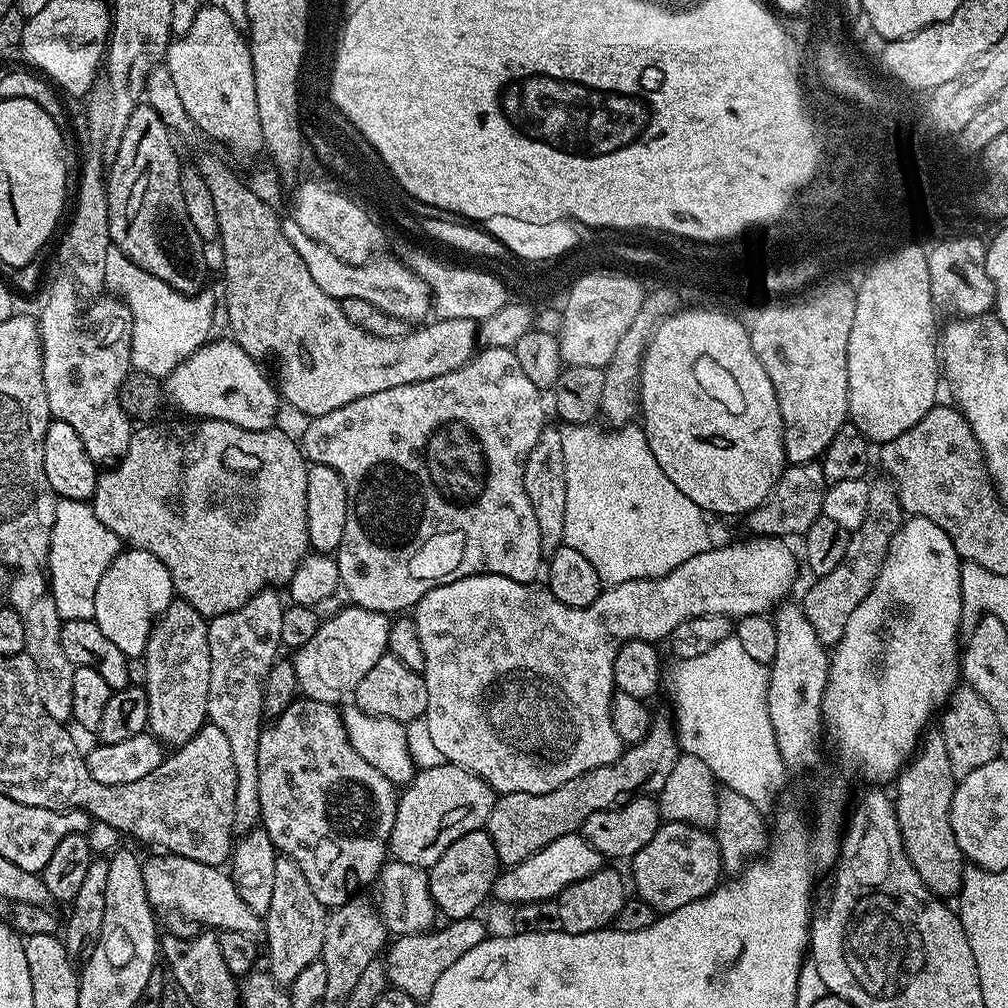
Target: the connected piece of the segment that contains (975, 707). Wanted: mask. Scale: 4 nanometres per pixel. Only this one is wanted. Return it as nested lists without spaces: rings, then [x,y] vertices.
[[[961,683],[953,690],[939,720],[938,730],[946,742],[946,758],[950,758],[950,770],[954,770],[956,781],[986,766],[986,762],[994,762],[1001,755],[1002,737],[998,717],[994,710],[990,710],[990,702],[986,702],[986,698],[982,698],[982,694],[968,684]]]

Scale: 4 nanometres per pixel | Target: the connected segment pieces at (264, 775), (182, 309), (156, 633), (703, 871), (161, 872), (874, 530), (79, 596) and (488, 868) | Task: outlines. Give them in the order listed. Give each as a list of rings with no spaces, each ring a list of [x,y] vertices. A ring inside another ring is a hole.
[[[298,698],[282,715],[261,727],[258,738],[258,802],[260,824],[270,834],[277,853],[288,856],[306,874],[314,898],[326,910],[341,908],[363,884],[377,879],[389,855],[388,839],[394,830],[397,785],[370,766],[350,746],[341,709],[335,704]]]
[[[111,247],[106,250],[106,278],[105,285],[115,295],[127,304],[132,312],[132,368],[138,372],[145,372],[151,376],[167,378],[176,367],[190,354],[194,354],[203,344],[209,343],[212,332],[212,311],[218,308],[218,300],[205,290],[195,296],[184,296],[178,290],[174,290],[162,278],[154,278],[142,266],[138,266],[122,250]]]
[[[179,598],[173,599],[172,605],[168,607],[165,612],[156,621],[152,627],[152,633],[148,639],[148,644],[144,648],[142,655],[142,662],[144,662],[144,681],[142,687],[148,696],[148,728],[151,735],[155,736],[160,741],[161,745],[169,746],[173,749],[182,747],[186,742],[190,742],[190,738],[194,738],[200,733],[200,729],[204,727],[208,720],[208,695],[210,694],[210,642],[208,641],[208,620],[202,614],[198,614],[198,610],[194,610],[194,606],[190,606],[190,602],[181,600]]]
[[[673,820],[661,823],[658,834],[632,857],[630,867],[630,884],[636,887],[635,895],[660,914],[673,912],[710,894],[722,880],[720,847],[715,835],[707,828],[695,828]]]
[[[171,854],[156,855],[160,856],[152,856],[149,860],[143,861],[143,870],[149,904],[161,921],[169,920],[172,924],[200,924],[196,926],[220,932],[238,930],[242,934],[250,934],[254,937],[259,937],[264,932],[263,919],[258,914],[254,914],[254,910],[250,910],[246,902],[242,902],[242,894],[238,894],[231,875],[223,867],[194,862],[194,858],[182,858]]]
[[[887,478],[873,479],[870,483],[870,499],[866,505],[866,519],[862,526],[854,530],[848,538],[846,558],[830,570],[830,574],[813,579],[808,593],[802,599],[802,607],[806,618],[810,618],[810,626],[814,626],[814,634],[826,646],[834,646],[842,638],[842,630],[846,630],[846,622],[850,614],[858,607],[858,602],[870,594],[878,574],[882,570],[882,562],[886,558],[886,550],[900,525],[904,523],[906,513],[896,496],[896,485]]]
[[[57,499],[52,541],[48,551],[47,573],[54,606],[58,606],[61,621],[90,620],[94,614],[94,590],[106,574],[106,566],[122,551],[122,541],[115,536],[94,514],[86,500]]]
[[[488,831],[462,834],[462,838],[446,846],[446,854],[442,854],[442,858],[438,858],[438,862],[434,862],[434,866],[427,869],[430,894],[439,915],[448,920],[476,916],[484,904],[484,899],[492,896],[492,888],[496,885],[496,877],[501,871],[498,850],[494,850],[494,842]]]

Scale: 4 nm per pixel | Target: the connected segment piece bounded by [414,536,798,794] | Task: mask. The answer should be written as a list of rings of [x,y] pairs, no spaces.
[[[761,536],[748,538],[745,544],[724,544],[721,548],[712,546],[708,551],[687,559],[665,576],[650,580],[627,580],[621,584],[605,587],[597,600],[590,602],[590,606],[585,608],[575,608],[558,602],[558,598],[554,598],[554,594],[549,592],[547,587],[540,585],[539,588],[539,583],[523,584],[514,582],[514,578],[506,578],[498,574],[458,578],[458,582],[446,582],[430,590],[414,605],[414,619],[418,626],[418,638],[422,641],[422,652],[426,654],[424,672],[428,681],[426,690],[428,705],[422,719],[430,726],[434,747],[444,755],[447,763],[462,766],[475,776],[481,776],[498,794],[505,792],[546,794],[570,782],[570,778],[578,778],[578,774],[586,774],[586,770],[613,764],[626,747],[624,741],[620,740],[618,730],[614,728],[612,721],[612,697],[616,692],[614,658],[618,658],[618,650],[621,646],[631,640],[667,641],[672,631],[682,626],[682,622],[686,622],[686,618],[698,618],[706,614],[722,614],[729,618],[739,618],[750,614],[762,616],[771,613],[773,609],[789,599],[788,591],[796,584],[798,556],[797,553],[796,556],[792,553],[792,548],[788,544],[791,543],[784,538]]]

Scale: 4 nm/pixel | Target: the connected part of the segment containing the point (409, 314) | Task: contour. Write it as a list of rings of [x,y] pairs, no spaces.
[[[290,216],[285,217],[281,224],[283,233],[294,250],[298,252],[298,256],[302,258],[310,274],[313,275],[314,282],[326,294],[330,294],[331,297],[341,302],[350,298],[361,298],[363,301],[370,302],[371,305],[378,306],[391,317],[402,317],[410,324],[421,323],[429,317],[433,307],[429,287],[422,278],[406,267],[399,257],[388,256],[384,252],[361,264],[346,263],[335,257],[330,250],[326,249],[326,246],[322,246],[321,243],[304,234],[299,229],[298,222],[294,222]]]

